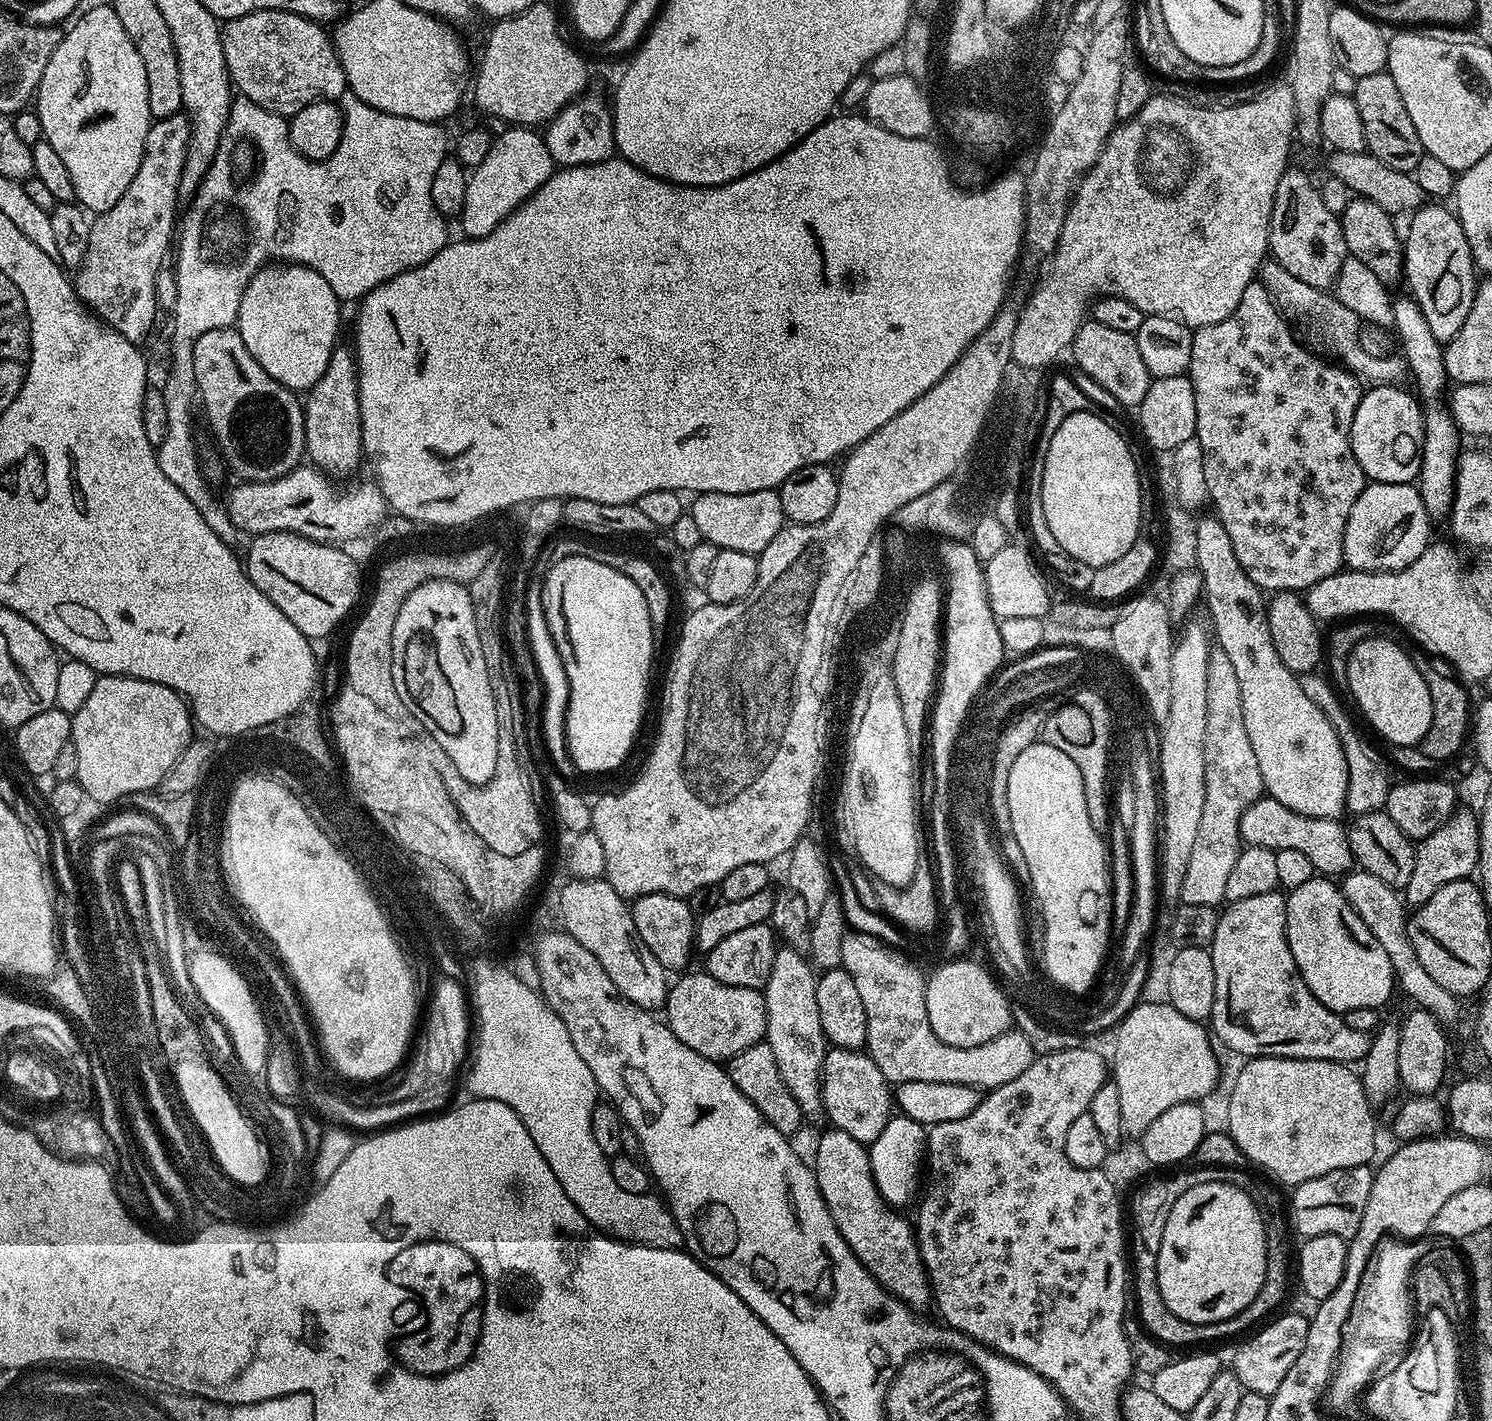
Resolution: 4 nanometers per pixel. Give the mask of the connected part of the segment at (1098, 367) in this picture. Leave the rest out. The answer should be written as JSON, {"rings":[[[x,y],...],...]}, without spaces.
{"rings":[[[1089,319],[1081,324],[1076,332],[1076,337],[1072,340],[1070,356],[1076,359],[1076,364],[1105,392],[1108,396],[1113,396],[1124,408],[1139,409],[1142,398],[1146,398],[1146,390],[1150,383],[1150,377],[1146,370],[1146,362],[1142,362],[1142,353],[1138,351],[1138,342],[1131,332],[1114,330],[1110,326],[1102,326],[1096,320]]]}

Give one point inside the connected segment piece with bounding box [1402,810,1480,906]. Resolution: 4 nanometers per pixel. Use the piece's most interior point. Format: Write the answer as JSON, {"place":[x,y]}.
{"place":[1453,851]}

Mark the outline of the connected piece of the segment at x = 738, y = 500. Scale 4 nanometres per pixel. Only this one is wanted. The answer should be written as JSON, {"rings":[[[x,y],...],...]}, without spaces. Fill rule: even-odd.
{"rings":[[[775,488],[754,490],[746,494],[701,492],[693,500],[696,501],[693,504],[691,501],[690,514],[698,530],[702,530],[702,541],[713,544],[717,550],[725,548],[762,553],[786,526],[782,498]]]}

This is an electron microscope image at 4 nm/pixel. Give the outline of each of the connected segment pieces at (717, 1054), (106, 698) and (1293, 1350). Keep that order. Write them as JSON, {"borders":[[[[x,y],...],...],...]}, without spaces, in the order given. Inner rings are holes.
{"borders":[[[[689,971],[680,981],[671,985],[666,1001],[666,1023],[670,1031],[690,1050],[708,1060],[727,1062],[750,1046],[761,1043],[768,1031],[766,1002],[759,988],[726,986],[707,971]]],[[[101,675],[95,681],[81,708],[72,716],[71,744],[78,754],[76,779],[84,787],[85,797],[108,806],[122,794],[155,789],[193,739],[194,720],[183,696],[172,688],[154,682],[135,680],[133,676]]],[[[1296,1312],[1279,1316],[1269,1319],[1263,1327],[1253,1331],[1247,1337],[1249,1340],[1237,1350],[1236,1357],[1230,1364],[1231,1371],[1235,1372],[1246,1392],[1257,1392],[1263,1396],[1272,1397],[1278,1390],[1278,1386],[1282,1386],[1282,1378],[1286,1378],[1290,1366],[1298,1362],[1298,1354],[1302,1354],[1302,1346],[1306,1346],[1309,1317],[1299,1316]]]]}

